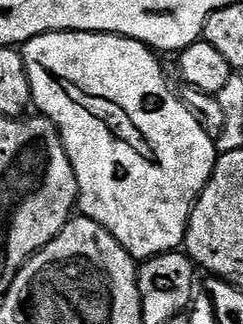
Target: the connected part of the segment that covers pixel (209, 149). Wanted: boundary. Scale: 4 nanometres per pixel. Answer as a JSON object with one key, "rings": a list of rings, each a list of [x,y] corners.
{"rings":[[[56,30],[53,34],[41,34],[28,40],[21,47],[20,53],[24,60],[24,68],[28,72],[33,109],[41,117],[52,120],[52,124],[60,132],[62,143],[68,152],[68,160],[72,164],[78,185],[77,209],[80,211],[81,217],[91,218],[96,224],[104,227],[135,260],[155,258],[158,254],[177,251],[185,243],[190,212],[212,176],[219,153],[215,149],[215,139],[212,135],[204,132],[204,128],[200,128],[196,116],[192,116],[192,112],[188,112],[188,108],[178,99],[172,86],[166,83],[166,74],[162,71],[161,64],[158,63],[159,55],[144,43],[119,34],[89,34],[83,30]]]}

